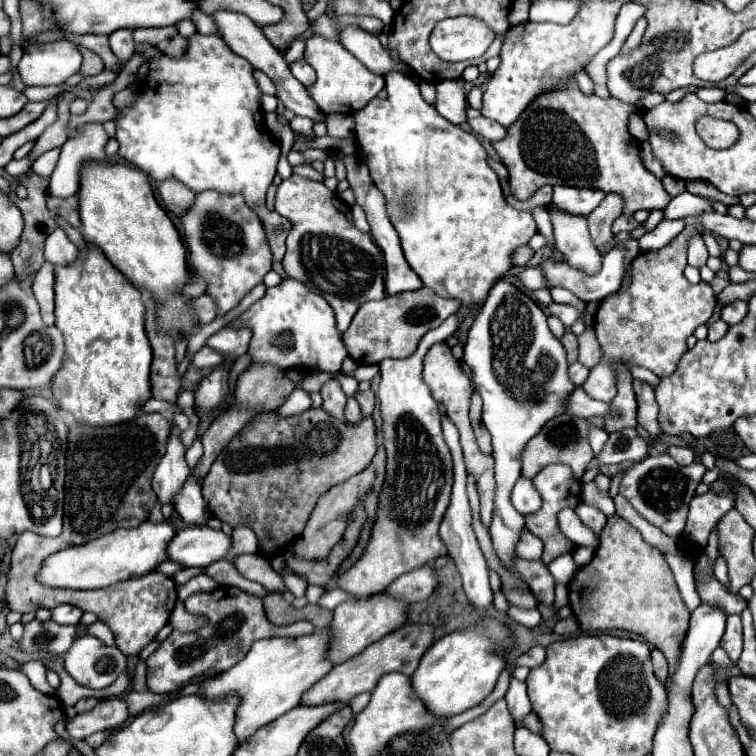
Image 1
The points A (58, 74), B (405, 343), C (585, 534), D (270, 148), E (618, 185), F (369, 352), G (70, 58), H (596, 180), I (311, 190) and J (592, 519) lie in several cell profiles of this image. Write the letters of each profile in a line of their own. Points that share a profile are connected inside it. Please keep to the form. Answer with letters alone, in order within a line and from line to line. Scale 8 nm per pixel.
A G
B F
C
D
E H
I
J

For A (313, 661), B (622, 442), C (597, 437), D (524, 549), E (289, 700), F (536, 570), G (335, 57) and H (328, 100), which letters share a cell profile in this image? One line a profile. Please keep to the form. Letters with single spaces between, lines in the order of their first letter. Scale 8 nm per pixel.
A E
B
C
D
F
G H

